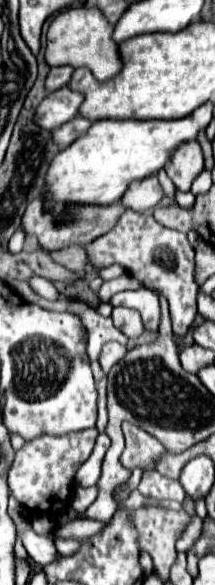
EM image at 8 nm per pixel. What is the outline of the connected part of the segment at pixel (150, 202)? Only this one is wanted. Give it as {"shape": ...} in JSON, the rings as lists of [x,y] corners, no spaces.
{"shape":[[[148,176],[144,180],[132,182],[132,186],[126,190],[122,204],[134,212],[148,212],[160,206],[164,198],[164,190],[156,176]]]}

